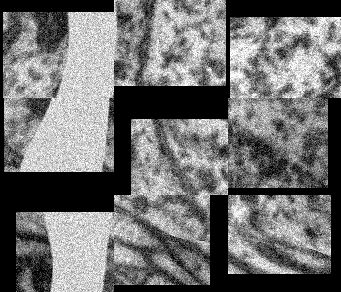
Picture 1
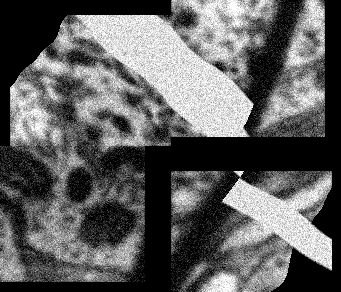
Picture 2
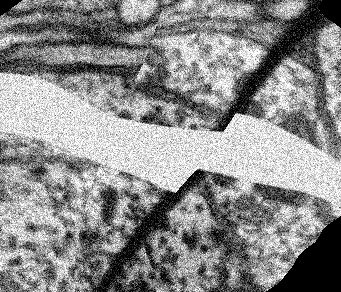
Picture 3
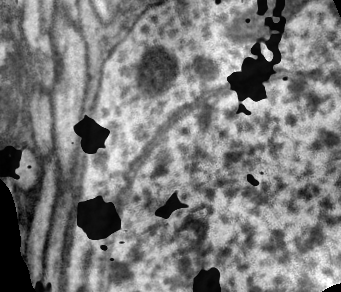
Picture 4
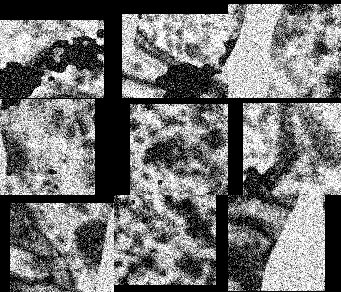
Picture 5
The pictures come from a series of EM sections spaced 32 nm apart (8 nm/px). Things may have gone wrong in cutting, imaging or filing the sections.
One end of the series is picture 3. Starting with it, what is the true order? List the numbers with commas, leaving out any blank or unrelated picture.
3, 2, 5, 4, 1

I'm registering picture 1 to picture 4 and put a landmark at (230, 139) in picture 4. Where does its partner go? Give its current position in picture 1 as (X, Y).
(188, 72)

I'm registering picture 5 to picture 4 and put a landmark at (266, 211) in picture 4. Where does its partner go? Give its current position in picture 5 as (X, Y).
(160, 264)

